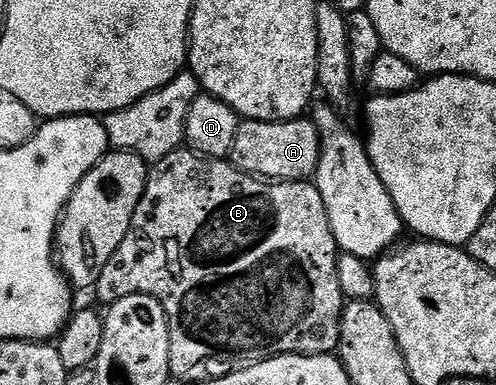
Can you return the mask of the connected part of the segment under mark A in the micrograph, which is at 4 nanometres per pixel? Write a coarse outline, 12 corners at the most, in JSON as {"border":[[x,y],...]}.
{"border":[[313,119],[248,120],[228,157],[263,180],[305,180]]}

